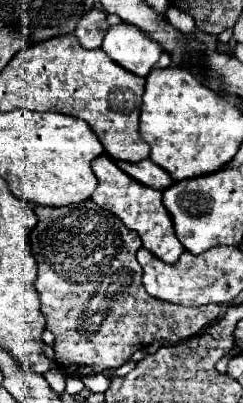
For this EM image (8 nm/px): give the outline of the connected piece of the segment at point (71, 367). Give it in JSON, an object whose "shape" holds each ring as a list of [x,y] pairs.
{"shape":[[[83,200],[63,208],[37,206],[37,226],[29,234],[29,248],[37,260],[35,288],[41,300],[41,312],[47,320],[47,330],[55,334],[55,364],[67,376],[89,376],[111,368],[119,368],[139,348],[149,346],[153,340],[163,344],[177,344],[193,334],[201,334],[205,326],[219,318],[219,306],[207,304],[203,308],[185,308],[145,292],[141,282],[141,266],[135,258],[141,248],[139,234],[129,230],[115,214],[99,208],[93,200]]]}

